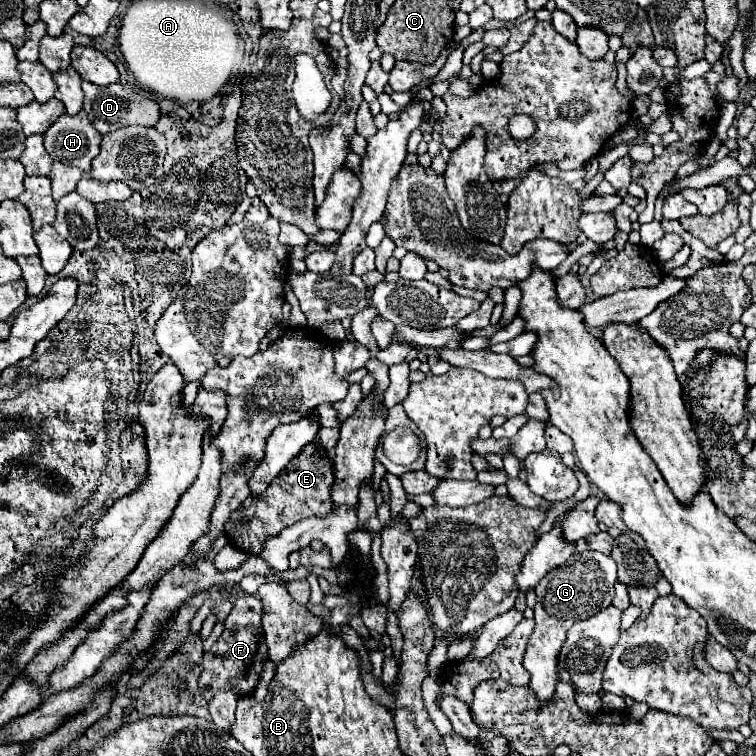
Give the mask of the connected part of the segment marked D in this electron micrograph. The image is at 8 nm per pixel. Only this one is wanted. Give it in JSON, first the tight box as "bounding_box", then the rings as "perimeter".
{"bounding_box":[82,81,160,133],"perimeter":[[[82,81],[82,91],[84,91],[84,111],[88,113],[88,119],[100,133],[110,133],[120,127],[128,125],[144,125],[144,127],[154,127],[160,119],[160,107],[156,101],[142,97],[138,93],[128,91],[120,83],[108,85],[108,87],[98,87],[94,83]]]}

